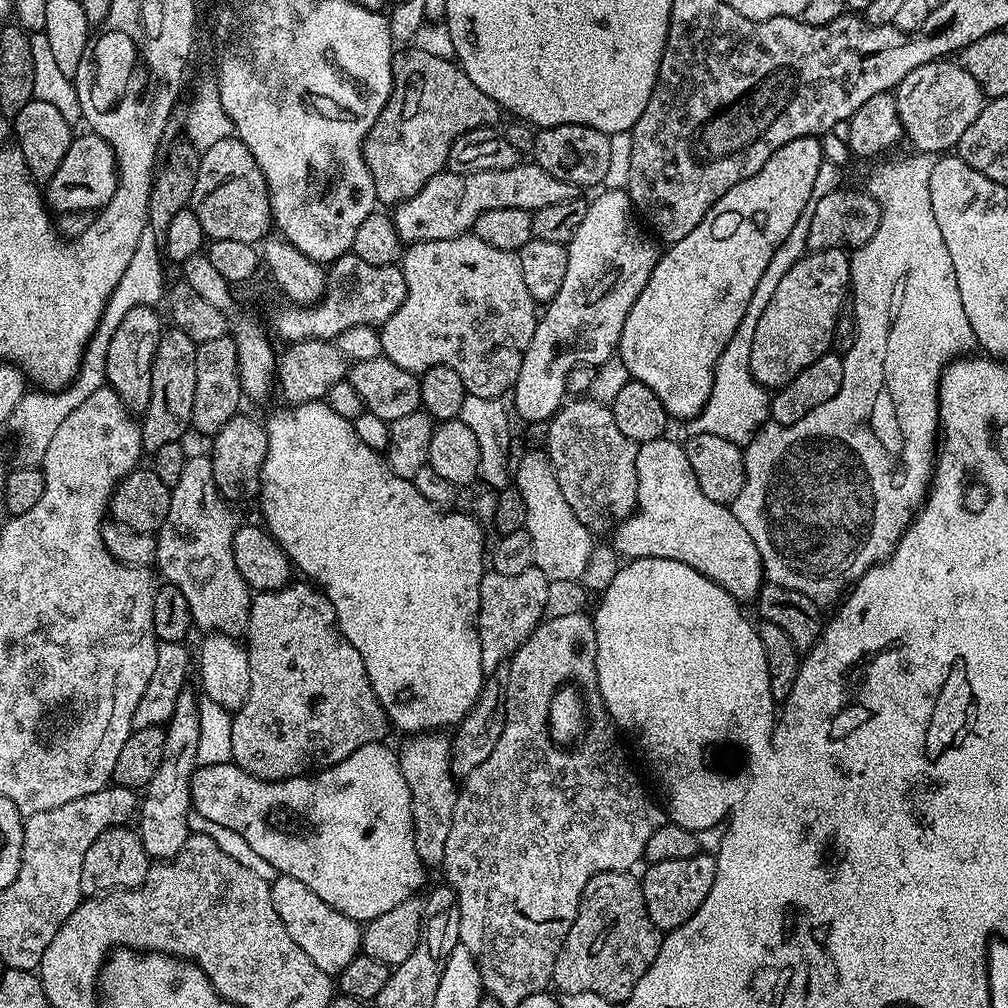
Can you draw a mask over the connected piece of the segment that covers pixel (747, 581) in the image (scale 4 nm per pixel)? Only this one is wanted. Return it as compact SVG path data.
M668 439L651 440L637 447L636 510L616 525L610 536L611 547L621 557L633 560L666 558L682 562L722 586L735 600L755 601L766 583L758 546L729 505L706 498L699 489L685 445Z

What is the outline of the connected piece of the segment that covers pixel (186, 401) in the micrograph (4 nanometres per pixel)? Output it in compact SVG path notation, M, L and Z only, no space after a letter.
M169 327L161 335L158 350L152 363L150 378L150 402L139 421L142 449L151 454L175 440L183 441L192 428L194 410L194 358L197 344L182 330Z

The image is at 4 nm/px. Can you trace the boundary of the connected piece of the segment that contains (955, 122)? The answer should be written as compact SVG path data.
M952 58L932 60L910 71L894 89L894 95L903 135L920 154L951 153L986 103L980 83Z

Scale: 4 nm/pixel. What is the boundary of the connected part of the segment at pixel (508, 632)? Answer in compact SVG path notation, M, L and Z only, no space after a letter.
M534 566L522 570L522 574L498 574L497 572L485 571L480 583L480 609L476 615L476 629L482 646L482 670L485 674L492 674L497 671L496 667L503 665L511 657L517 648L521 648L526 638L545 619L546 610L546 586L549 578L542 574Z

